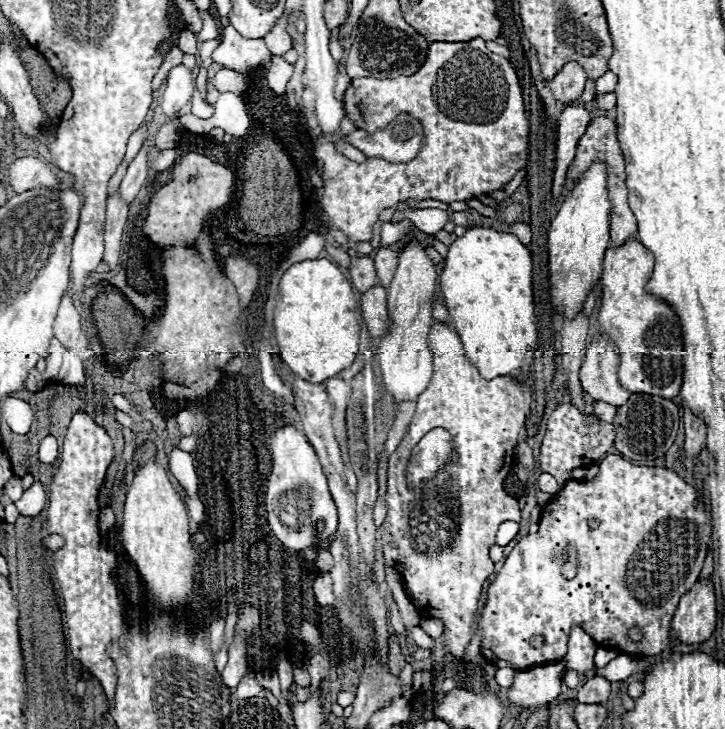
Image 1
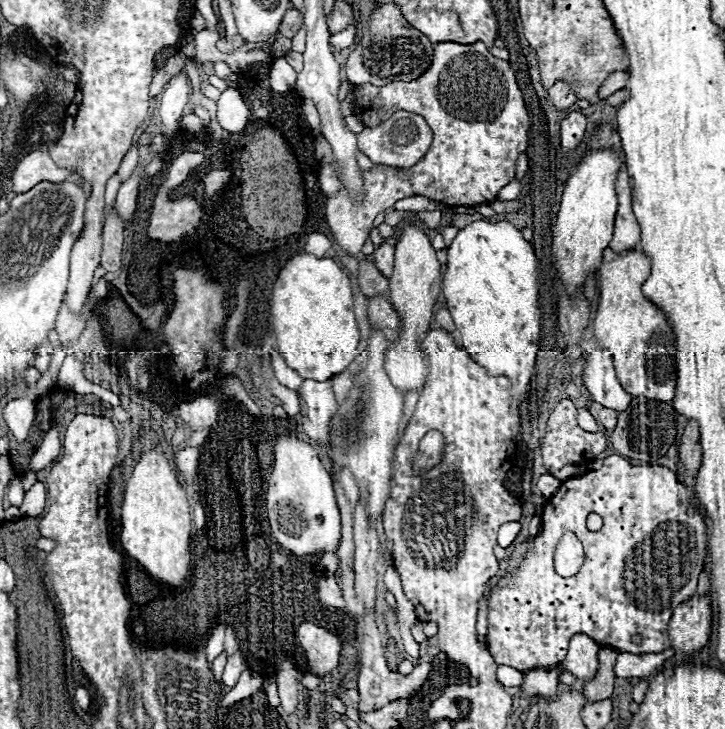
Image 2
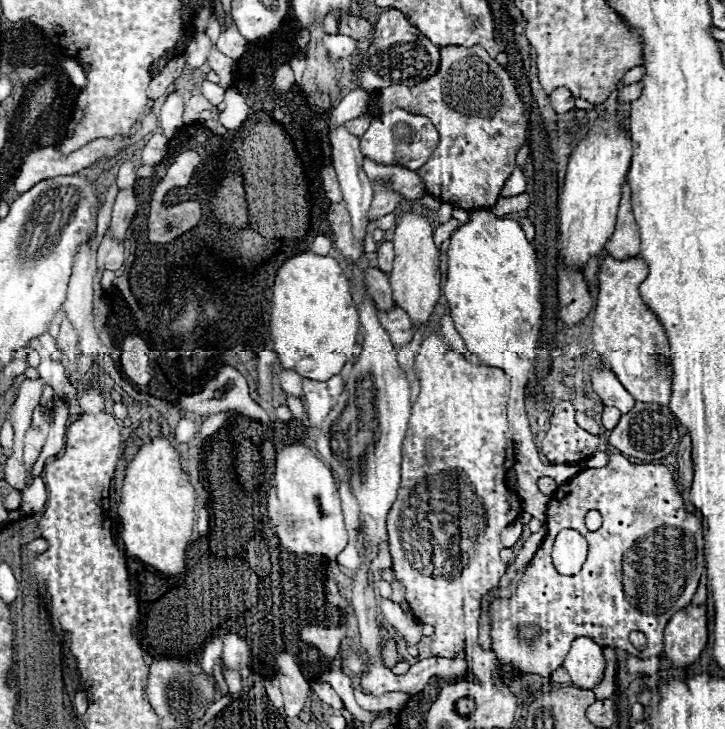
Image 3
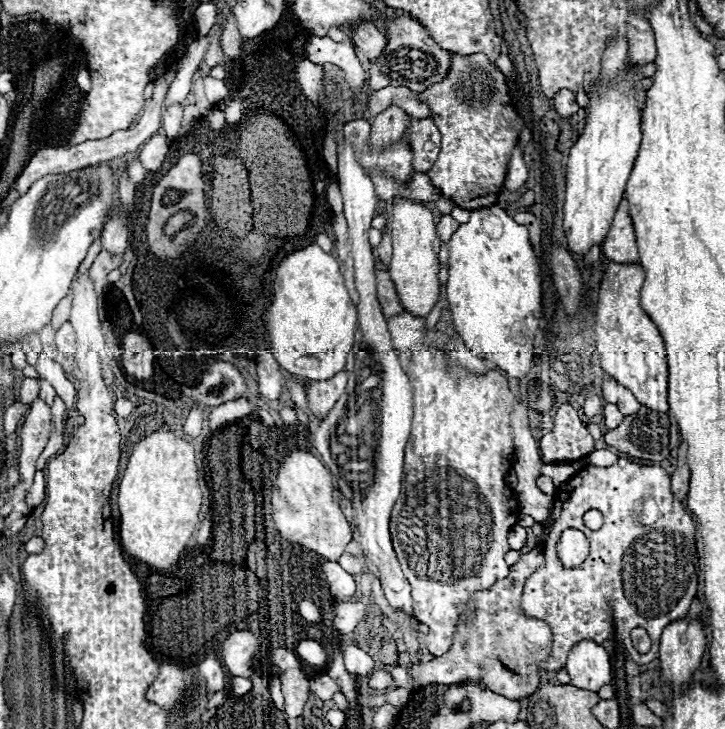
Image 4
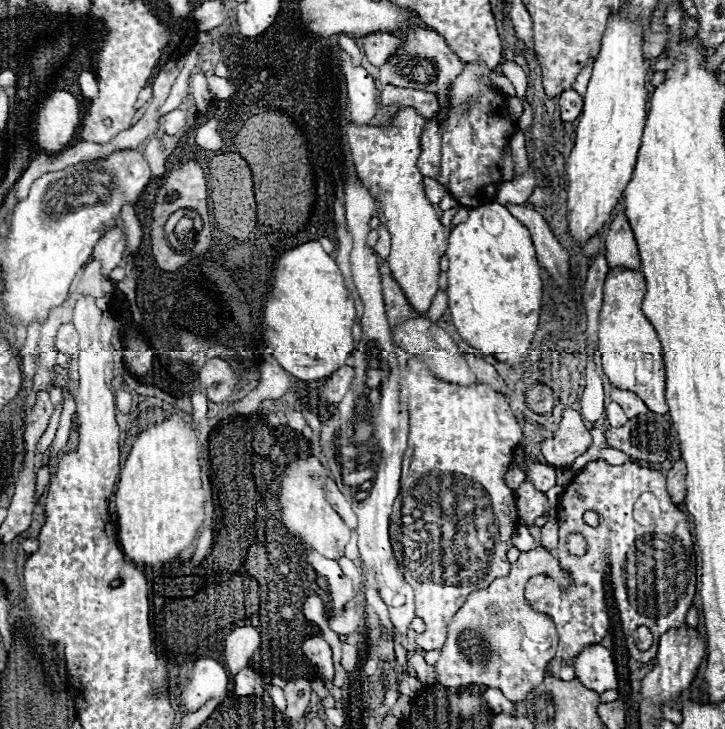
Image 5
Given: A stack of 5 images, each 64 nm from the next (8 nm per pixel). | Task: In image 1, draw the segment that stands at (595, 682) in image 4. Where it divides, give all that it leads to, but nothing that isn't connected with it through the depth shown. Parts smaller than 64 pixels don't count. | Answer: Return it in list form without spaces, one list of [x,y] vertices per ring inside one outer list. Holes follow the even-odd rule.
[[[574,628],[570,632],[568,654],[562,658],[562,664],[568,670],[576,670],[582,676],[592,676],[596,650],[598,650],[598,644],[582,628]]]

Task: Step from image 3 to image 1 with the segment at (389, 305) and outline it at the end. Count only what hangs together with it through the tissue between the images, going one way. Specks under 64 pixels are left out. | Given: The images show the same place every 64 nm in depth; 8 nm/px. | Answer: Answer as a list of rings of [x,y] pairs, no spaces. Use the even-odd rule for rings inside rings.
[[[352,258],[350,276],[352,276],[356,290],[362,294],[374,286],[380,286],[380,278],[378,278],[378,274],[374,270],[374,262],[370,258]]]

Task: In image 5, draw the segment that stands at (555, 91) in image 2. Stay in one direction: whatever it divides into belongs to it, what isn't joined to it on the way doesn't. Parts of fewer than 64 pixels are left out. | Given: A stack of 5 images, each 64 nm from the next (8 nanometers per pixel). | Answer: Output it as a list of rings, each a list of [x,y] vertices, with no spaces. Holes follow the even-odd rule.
[[[564,90],[560,94],[560,118],[564,122],[574,122],[582,112],[582,96],[574,90]]]

